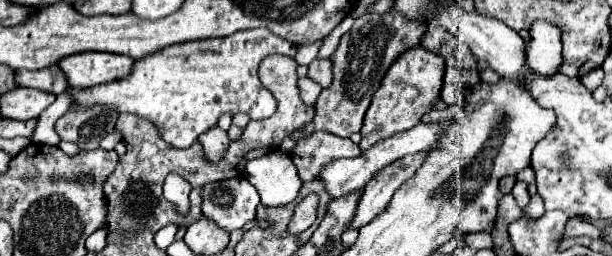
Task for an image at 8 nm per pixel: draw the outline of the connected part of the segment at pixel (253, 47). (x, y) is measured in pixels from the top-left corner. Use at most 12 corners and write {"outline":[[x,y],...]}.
{"outline":[[265,28],[167,46],[129,76],[67,88],[189,148],[223,112],[269,118],[259,62],[297,48]]}

